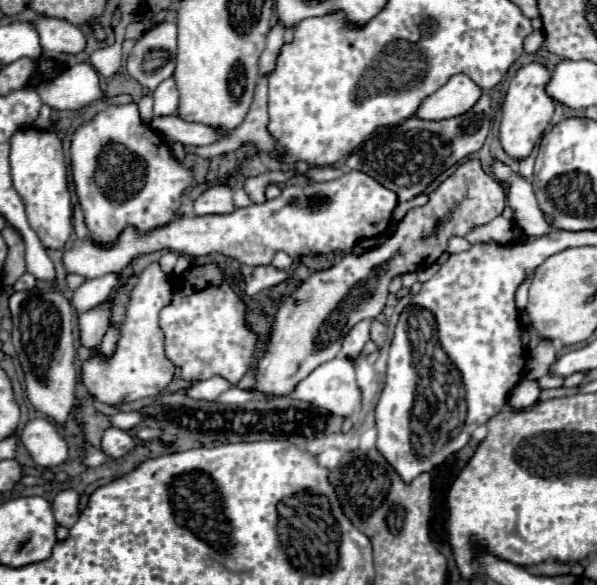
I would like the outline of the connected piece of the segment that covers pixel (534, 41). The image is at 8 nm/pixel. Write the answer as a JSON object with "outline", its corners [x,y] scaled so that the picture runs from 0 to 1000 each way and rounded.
{"outline":[[[896,51],[878,68],[878,87],[881,91],[898,91],[913,68],[908,51]]]}

